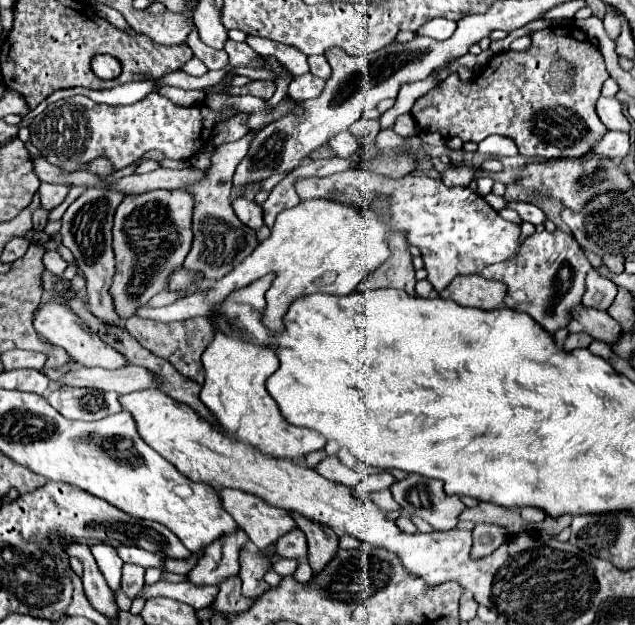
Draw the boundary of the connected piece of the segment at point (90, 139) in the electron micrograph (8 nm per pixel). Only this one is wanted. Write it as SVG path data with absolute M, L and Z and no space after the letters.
M149 93L139 103L127 107L99 105L83 95L75 95L49 103L47 109L31 121L29 129L31 143L45 155L45 159L67 171L83 169L87 161L97 157L107 157L115 169L123 169L153 149L161 151L167 159L189 159L205 145L205 119L211 119L213 131L219 121L235 115L237 109L233 105L225 105L219 111L207 105L181 107L159 93Z

